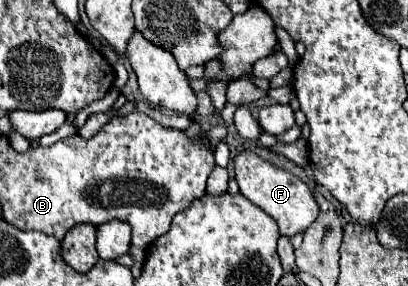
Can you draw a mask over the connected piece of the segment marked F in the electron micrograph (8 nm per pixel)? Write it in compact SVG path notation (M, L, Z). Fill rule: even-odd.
M243 151L235 157L235 179L237 179L241 195L247 197L251 203L255 203L259 209L263 209L267 215L271 215L277 221L279 233L283 237L293 237L297 233L307 231L307 227L317 217L319 207L313 199L311 189L303 181L299 181L295 175L273 167L271 163L259 159L251 151Z

